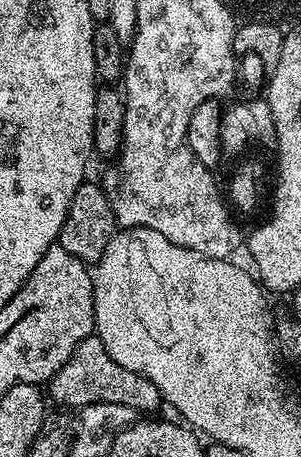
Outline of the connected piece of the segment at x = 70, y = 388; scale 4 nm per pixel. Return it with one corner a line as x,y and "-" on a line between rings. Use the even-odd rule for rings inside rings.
96,336
84,338
77,346
77,351
73,353
55,372
55,376
47,383
47,394
61,406
73,406
80,408
91,404
123,404
133,408
138,412
144,410
157,410
163,406
161,393
147,376
139,376
139,372
127,372
111,356
107,356
107,348
-
53,397
53,398
52,398

